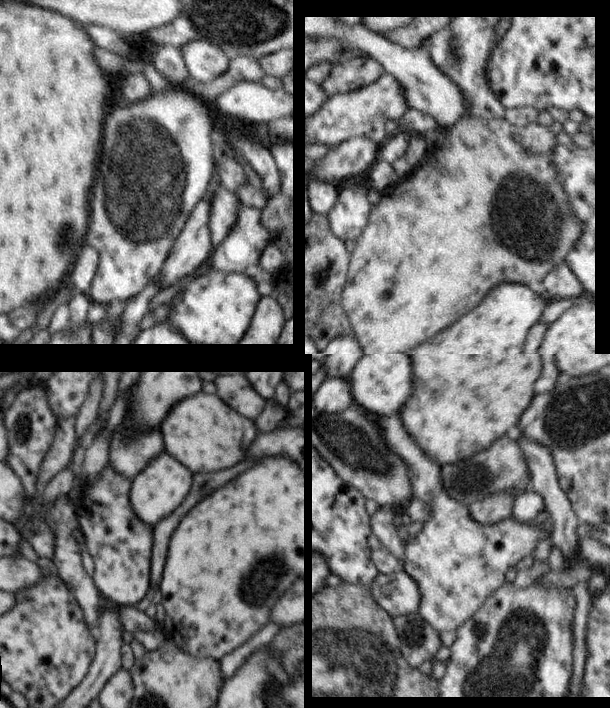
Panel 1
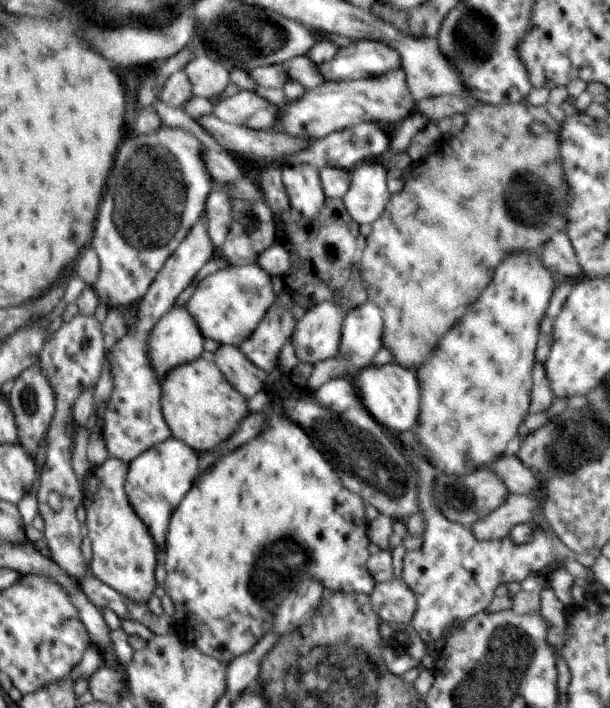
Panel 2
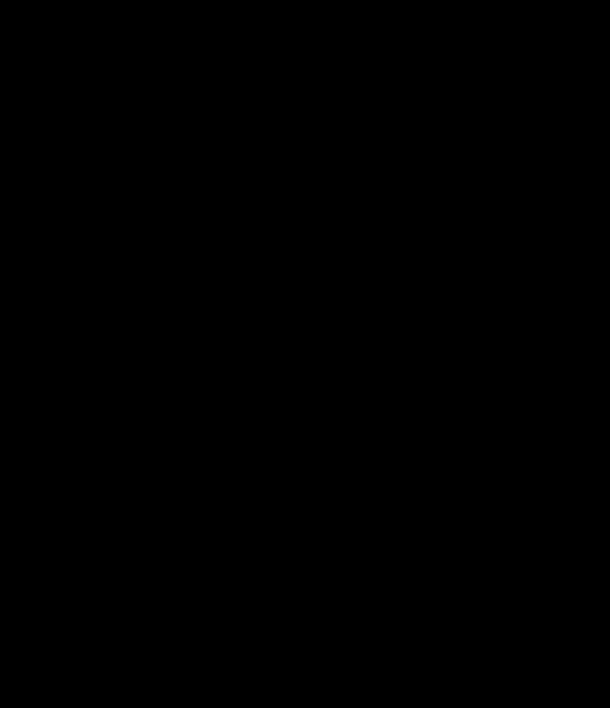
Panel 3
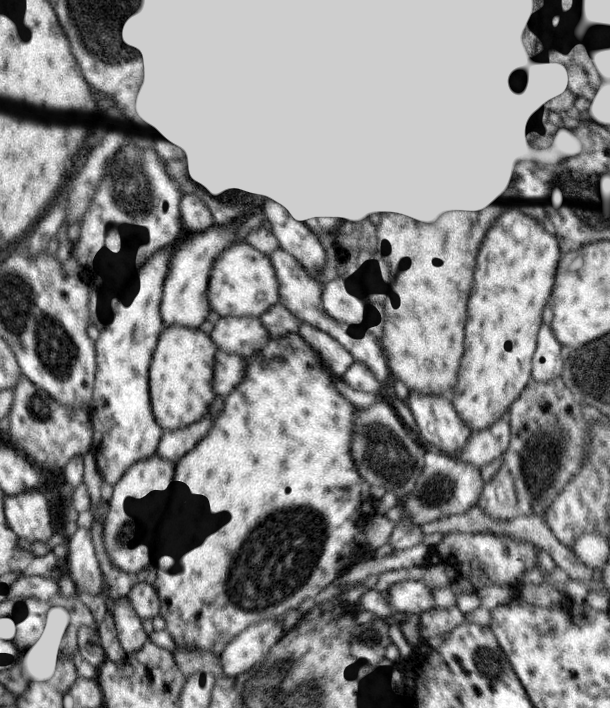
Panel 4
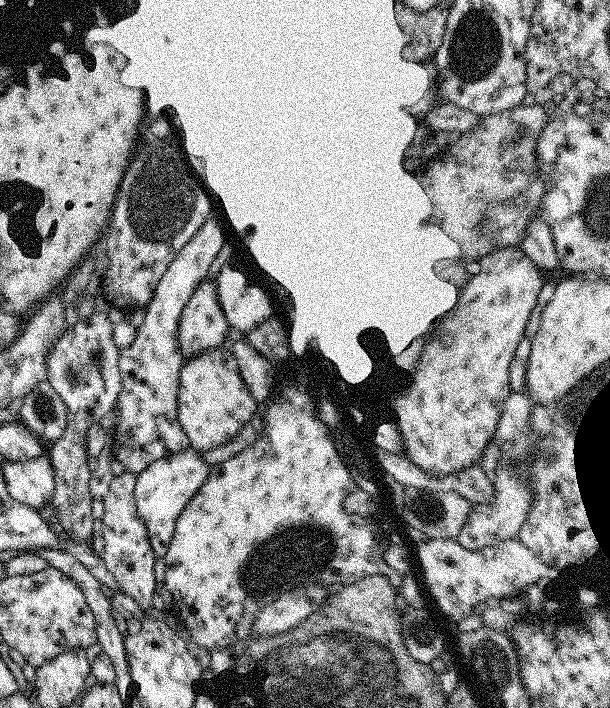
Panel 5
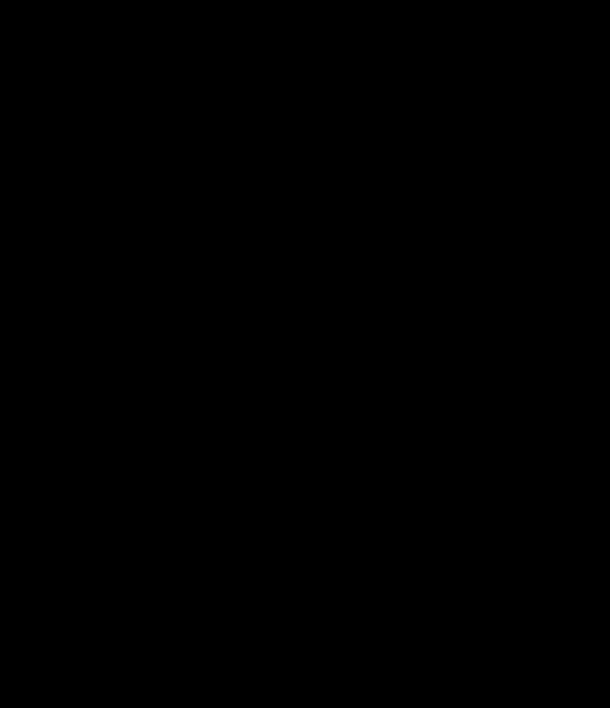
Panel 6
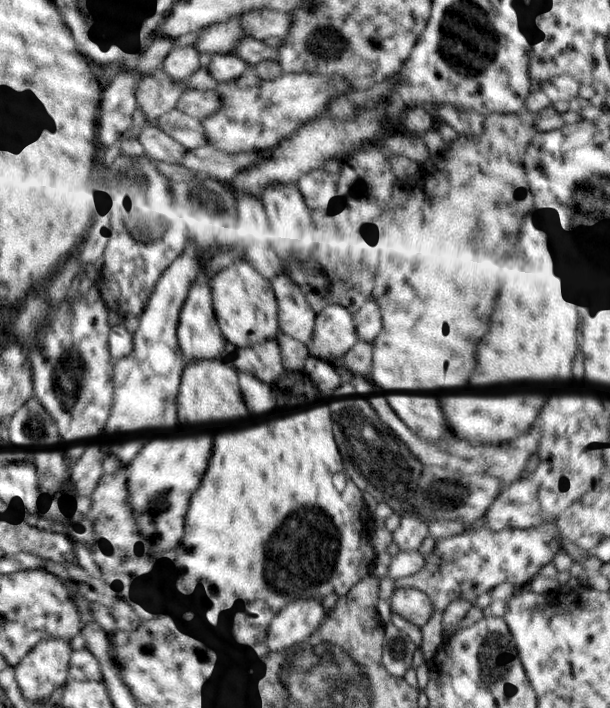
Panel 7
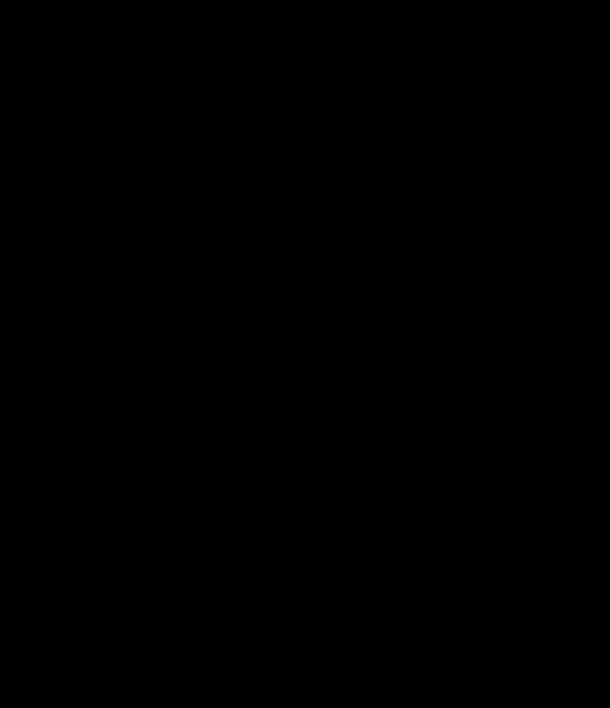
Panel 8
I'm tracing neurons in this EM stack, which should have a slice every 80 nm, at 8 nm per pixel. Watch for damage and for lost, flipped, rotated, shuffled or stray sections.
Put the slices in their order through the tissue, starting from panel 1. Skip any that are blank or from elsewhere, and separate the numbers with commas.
1, 2, 5, 7, 4

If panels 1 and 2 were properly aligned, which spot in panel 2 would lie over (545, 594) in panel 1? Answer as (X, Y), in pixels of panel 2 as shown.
(538, 612)

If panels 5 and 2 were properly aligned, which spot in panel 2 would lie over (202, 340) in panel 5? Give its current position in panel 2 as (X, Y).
(181, 346)

